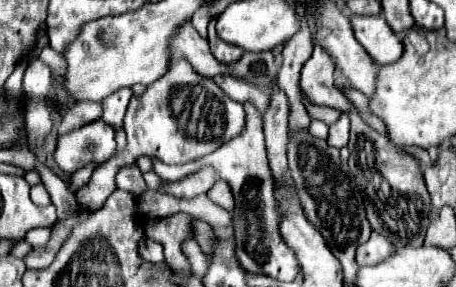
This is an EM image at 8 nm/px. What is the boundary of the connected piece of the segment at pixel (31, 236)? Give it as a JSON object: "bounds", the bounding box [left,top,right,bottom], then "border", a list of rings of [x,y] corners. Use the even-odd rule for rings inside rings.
{"bounds":[24,228,52,248],"border":[[[34,228],[34,230],[30,230],[26,234],[24,240],[28,244],[32,244],[34,248],[40,248],[40,246],[44,246],[50,240],[50,234],[52,234],[52,228]]]}

